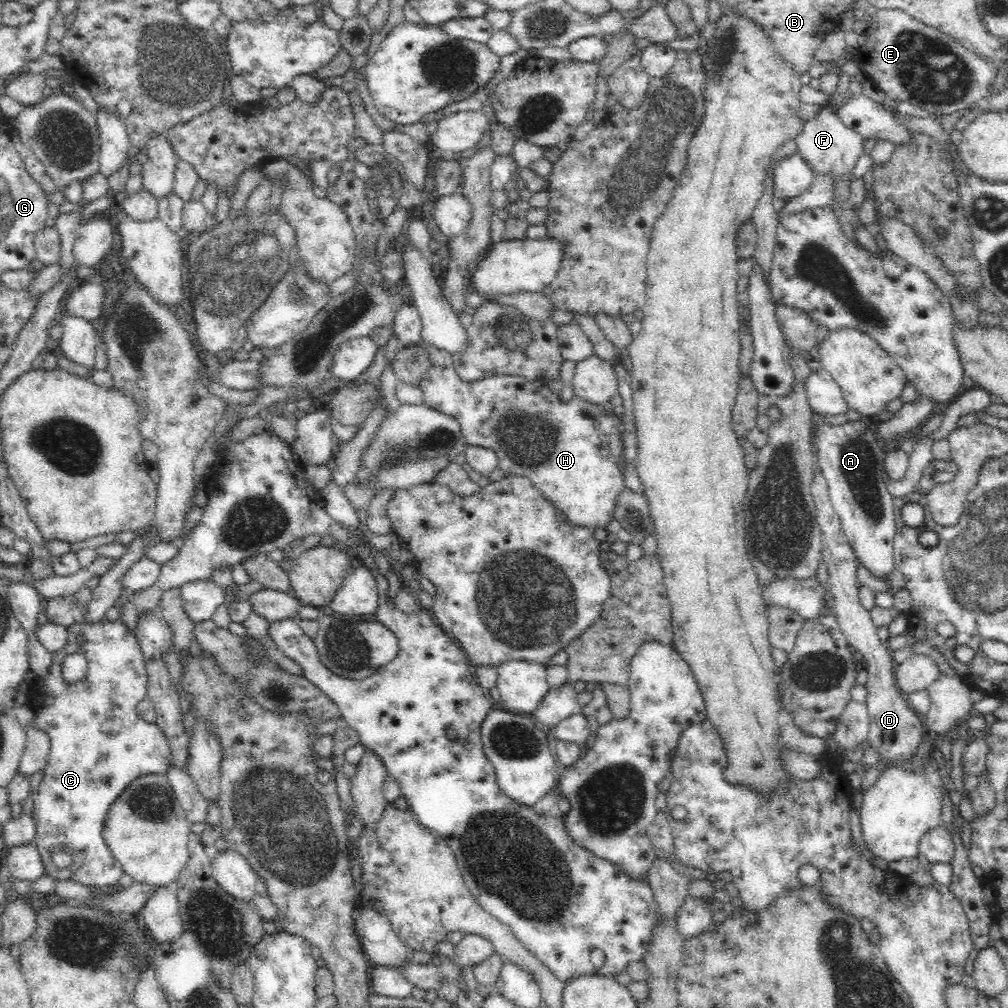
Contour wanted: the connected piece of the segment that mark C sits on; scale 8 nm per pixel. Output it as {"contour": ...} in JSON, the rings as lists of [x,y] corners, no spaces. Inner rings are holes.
{"contour":[[[106,617],[102,622],[96,622],[96,624],[90,624],[89,622],[74,623],[68,627],[67,633],[66,647],[62,648],[62,651],[52,653],[50,672],[48,672],[46,676],[38,677],[35,681],[31,682],[28,689],[23,689],[24,695],[26,696],[25,703],[34,708],[34,712],[36,712],[31,726],[42,729],[50,739],[50,752],[46,766],[43,770],[44,776],[39,784],[38,794],[35,796],[32,809],[32,813],[34,813],[34,821],[36,821],[36,832],[34,832],[34,840],[32,844],[37,846],[42,862],[44,863],[45,874],[48,874],[48,876],[51,876],[54,880],[80,881],[84,885],[94,887],[110,886],[118,884],[118,880],[122,878],[124,869],[122,869],[122,865],[120,865],[120,863],[114,858],[114,855],[106,846],[106,841],[104,841],[104,837],[102,836],[102,826],[104,826],[104,820],[106,820],[106,812],[110,810],[110,806],[114,804],[125,788],[128,788],[130,782],[146,774],[166,774],[168,768],[173,764],[173,758],[166,735],[159,729],[155,722],[146,722],[137,711],[138,703],[147,697],[149,678],[145,666],[146,662],[144,661],[144,656],[136,635],[132,634],[119,618],[115,621],[108,621]],[[76,653],[82,654],[87,658],[87,674],[82,680],[78,680],[78,682],[75,682],[74,684],[68,684],[62,676],[62,662],[68,654]],[[56,848],[62,848],[62,850],[64,850],[64,848],[70,848],[70,852],[72,852],[72,863],[67,868],[60,869],[52,863],[50,852],[54,852]]]}

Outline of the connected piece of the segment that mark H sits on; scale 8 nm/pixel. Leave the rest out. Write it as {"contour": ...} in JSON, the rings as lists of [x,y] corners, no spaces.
{"contour":[[[432,365],[422,375],[417,387],[422,391],[423,403],[430,408],[439,410],[452,418],[455,418],[460,423],[462,442],[468,445],[481,446],[493,450],[498,457],[498,468],[503,470],[506,475],[525,476],[530,482],[545,496],[545,499],[550,502],[551,506],[556,509],[558,517],[570,525],[576,527],[585,527],[586,529],[595,530],[597,528],[605,529],[609,523],[614,519],[614,508],[618,493],[624,488],[625,480],[622,470],[619,469],[617,462],[623,452],[622,441],[622,421],[620,417],[611,416],[609,408],[612,405],[608,402],[604,405],[596,405],[591,402],[585,401],[580,397],[574,395],[571,400],[562,401],[558,394],[552,393],[548,389],[548,385],[542,384],[541,381],[530,382],[521,376],[513,374],[487,376],[474,382],[466,382],[458,376],[455,366],[440,367]]]}

